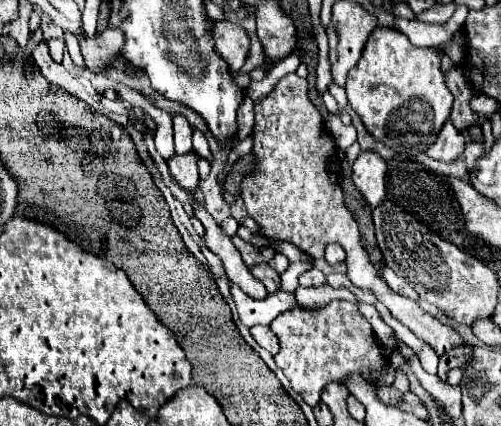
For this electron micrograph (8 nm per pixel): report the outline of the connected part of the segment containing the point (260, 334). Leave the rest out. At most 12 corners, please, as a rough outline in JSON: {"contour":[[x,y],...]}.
{"contour":[[268,325],[250,327],[254,341],[270,355],[280,349]]}

